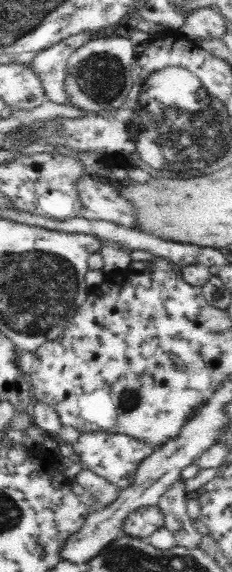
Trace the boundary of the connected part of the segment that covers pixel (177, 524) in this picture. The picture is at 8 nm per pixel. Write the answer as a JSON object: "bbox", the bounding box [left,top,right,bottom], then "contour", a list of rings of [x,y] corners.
{"bbox":[157,478,202,548],"contour":[[[178,478],[170,488],[160,496],[157,507],[164,513],[164,527],[176,536],[177,545],[196,548],[201,543],[202,535],[193,526],[193,520],[188,512],[185,487],[186,480]]]}

